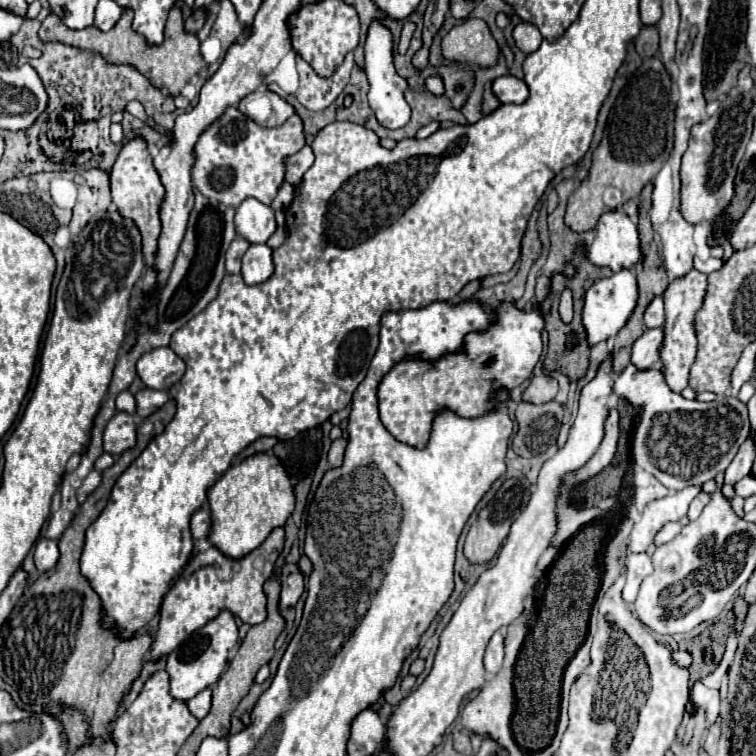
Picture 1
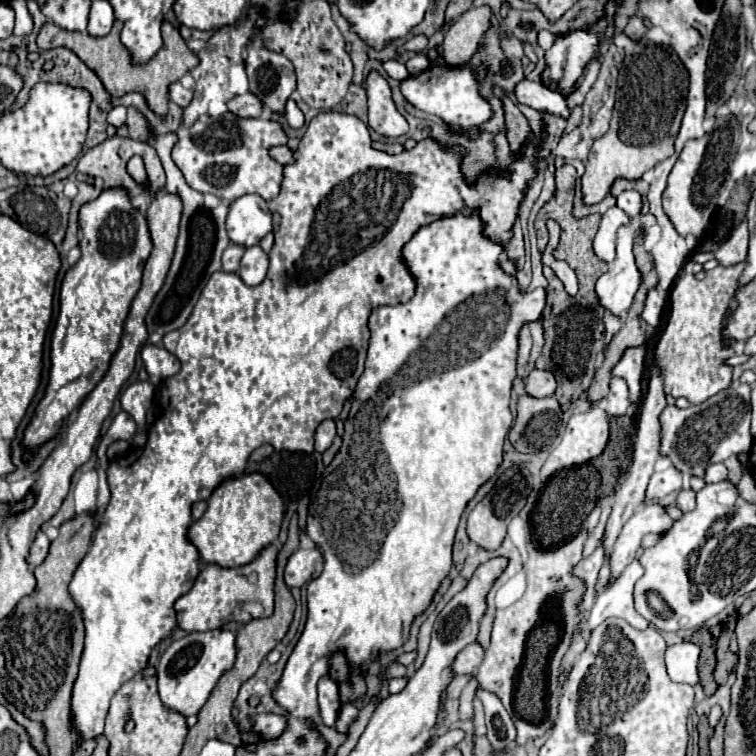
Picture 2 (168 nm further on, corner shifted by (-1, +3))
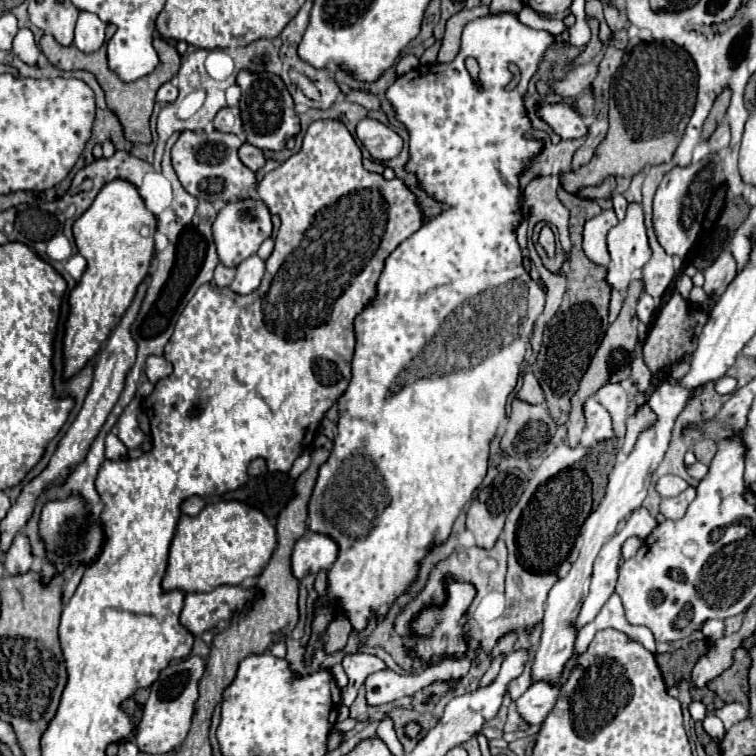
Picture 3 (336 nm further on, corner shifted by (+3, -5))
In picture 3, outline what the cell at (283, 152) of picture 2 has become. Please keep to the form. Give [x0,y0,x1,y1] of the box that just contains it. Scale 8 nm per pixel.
[238,143,266,171]

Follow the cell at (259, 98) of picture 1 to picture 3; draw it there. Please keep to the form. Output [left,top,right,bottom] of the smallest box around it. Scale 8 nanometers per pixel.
[214,107,242,135]

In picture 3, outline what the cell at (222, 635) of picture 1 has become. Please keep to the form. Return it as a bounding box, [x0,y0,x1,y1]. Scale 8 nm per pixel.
[134,655,206,755]

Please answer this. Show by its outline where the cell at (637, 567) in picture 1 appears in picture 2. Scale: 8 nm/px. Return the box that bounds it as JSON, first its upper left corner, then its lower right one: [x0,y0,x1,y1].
[564,559,648,677]

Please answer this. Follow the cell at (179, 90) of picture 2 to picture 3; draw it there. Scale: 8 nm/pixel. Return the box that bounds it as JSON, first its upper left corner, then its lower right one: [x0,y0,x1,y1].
[156,81,178,103]

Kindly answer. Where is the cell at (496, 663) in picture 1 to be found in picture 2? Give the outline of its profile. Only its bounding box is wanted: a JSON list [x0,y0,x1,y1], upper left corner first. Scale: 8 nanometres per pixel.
[454,643,484,675]

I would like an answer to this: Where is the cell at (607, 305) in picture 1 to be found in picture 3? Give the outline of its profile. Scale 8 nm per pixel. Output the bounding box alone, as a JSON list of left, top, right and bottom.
[608,203,652,291]

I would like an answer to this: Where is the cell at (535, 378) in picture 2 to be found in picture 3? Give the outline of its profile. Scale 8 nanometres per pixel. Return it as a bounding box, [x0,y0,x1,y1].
[516,371,544,405]

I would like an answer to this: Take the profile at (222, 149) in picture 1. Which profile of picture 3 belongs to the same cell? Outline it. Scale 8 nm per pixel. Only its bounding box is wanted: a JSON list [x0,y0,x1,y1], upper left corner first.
[172,131,256,201]

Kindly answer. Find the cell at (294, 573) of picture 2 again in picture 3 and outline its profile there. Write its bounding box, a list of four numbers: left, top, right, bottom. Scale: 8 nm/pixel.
[292,531,338,579]

